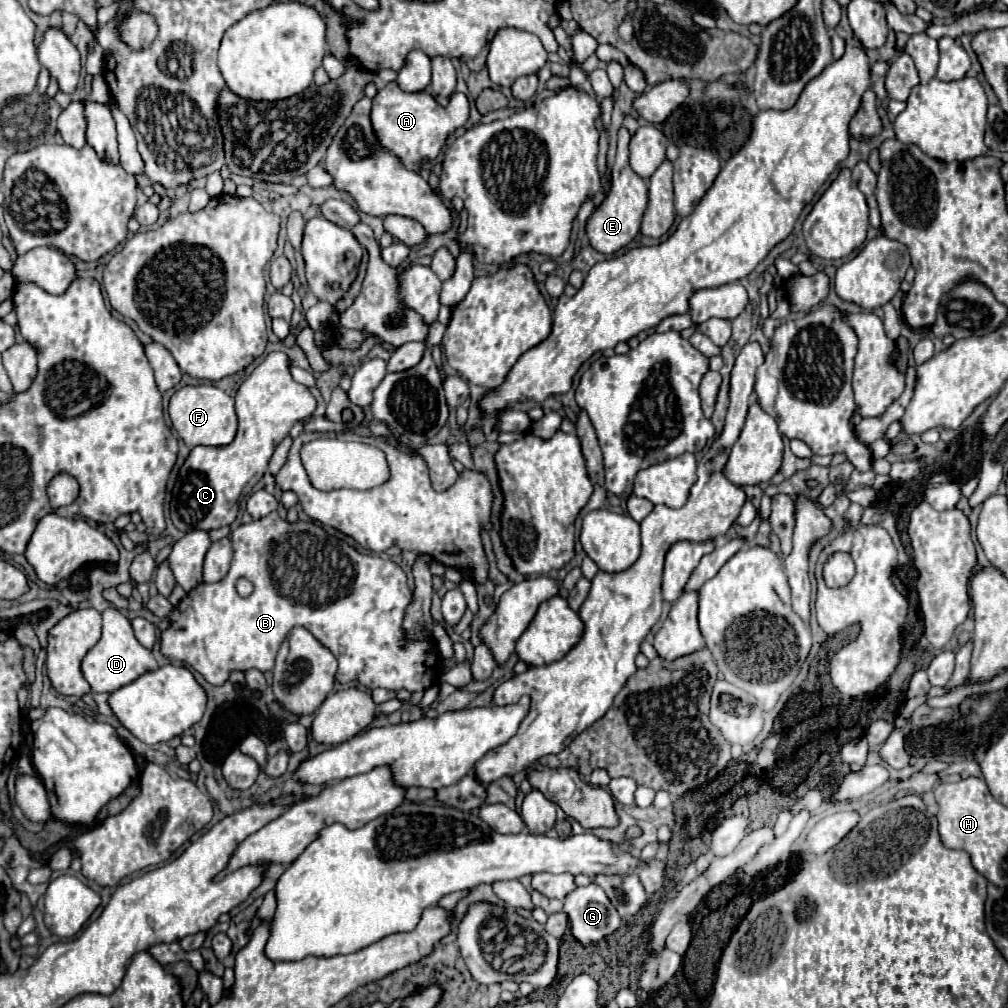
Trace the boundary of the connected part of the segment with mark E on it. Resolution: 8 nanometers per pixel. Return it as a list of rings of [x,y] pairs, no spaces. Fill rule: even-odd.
[[[619,130],[619,146],[617,146],[617,158],[613,164],[613,186],[609,196],[603,200],[601,208],[593,212],[593,216],[587,222],[587,236],[591,246],[601,254],[613,254],[619,248],[627,246],[641,228],[641,218],[647,208],[647,182],[637,176],[629,166],[629,132]]]

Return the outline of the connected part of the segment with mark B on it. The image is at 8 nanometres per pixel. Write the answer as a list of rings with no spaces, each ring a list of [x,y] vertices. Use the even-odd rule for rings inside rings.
[[[271,512],[269,516],[257,520],[257,522],[251,522],[249,526],[239,526],[237,530],[233,530],[231,534],[231,544],[233,544],[233,560],[231,560],[231,568],[227,572],[227,576],[221,580],[221,582],[215,582],[215,584],[199,584],[197,588],[193,588],[193,592],[189,592],[171,612],[169,620],[171,620],[171,626],[163,632],[161,636],[161,652],[167,656],[167,658],[175,658],[179,662],[183,662],[185,666],[191,666],[193,670],[197,670],[199,674],[205,676],[207,682],[211,684],[223,684],[227,678],[229,678],[229,672],[231,670],[249,670],[249,668],[255,668],[259,672],[267,672],[273,668],[275,664],[275,656],[277,656],[277,650],[281,646],[281,642],[285,640],[285,636],[289,634],[289,630],[293,626],[303,626],[307,628],[313,636],[317,636],[317,640],[321,640],[321,644],[325,644],[333,654],[335,658],[339,660],[339,670],[337,670],[337,682],[341,684],[347,684],[351,680],[357,680],[361,682],[363,686],[367,688],[387,688],[387,690],[409,690],[409,692],[415,692],[415,690],[427,690],[431,686],[431,682],[435,678],[441,676],[441,660],[439,656],[431,650],[431,644],[429,642],[405,642],[403,640],[403,628],[401,628],[401,622],[403,622],[403,614],[405,614],[405,608],[409,606],[409,600],[413,598],[409,586],[407,586],[407,576],[405,572],[401,570],[399,564],[391,562],[391,560],[383,560],[379,556],[369,556],[369,554],[361,554],[357,552],[355,548],[351,548],[347,542],[339,540],[339,538],[333,538],[329,536],[321,526],[315,526],[313,522],[289,522],[287,526],[287,520],[283,520],[277,512]],[[237,578],[247,578],[247,580],[255,580],[255,590],[251,596],[247,598],[241,598],[235,590],[235,582]],[[315,592],[321,592],[321,608],[317,606],[311,606],[315,604]]]

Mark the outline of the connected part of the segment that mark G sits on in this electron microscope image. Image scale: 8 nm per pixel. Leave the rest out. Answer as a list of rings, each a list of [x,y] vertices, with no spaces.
[[[597,884],[573,890],[565,898],[565,912],[569,914],[571,932],[581,944],[603,940],[623,922],[603,888]]]

